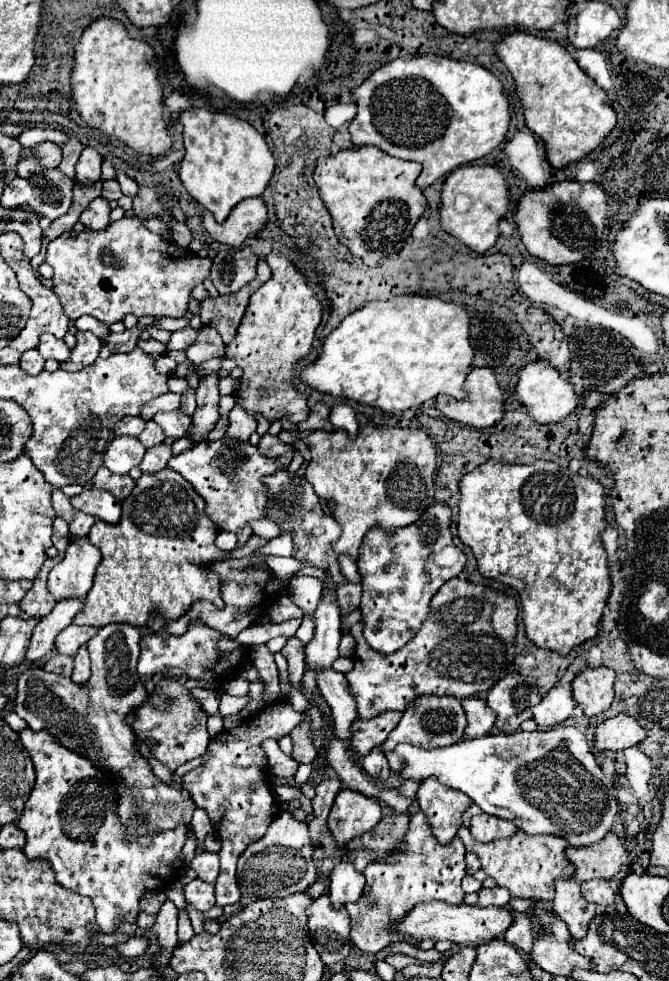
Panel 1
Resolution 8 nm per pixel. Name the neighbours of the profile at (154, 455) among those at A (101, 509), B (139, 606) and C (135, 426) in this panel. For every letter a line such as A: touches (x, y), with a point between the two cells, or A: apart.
A: apart
B: touches (155, 472)
C: apart

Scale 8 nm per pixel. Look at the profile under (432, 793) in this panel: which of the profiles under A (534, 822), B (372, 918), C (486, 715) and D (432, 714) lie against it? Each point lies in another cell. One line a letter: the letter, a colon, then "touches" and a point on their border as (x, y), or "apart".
A: touches (448, 786)
B: touches (432, 831)
C: apart
D: apart

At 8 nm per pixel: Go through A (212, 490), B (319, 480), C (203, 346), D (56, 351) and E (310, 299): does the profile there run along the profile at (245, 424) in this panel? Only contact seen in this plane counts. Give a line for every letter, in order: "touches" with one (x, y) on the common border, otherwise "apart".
A: touches (236, 439)
B: apart
C: apart
D: apart
E: touches (244, 409)

